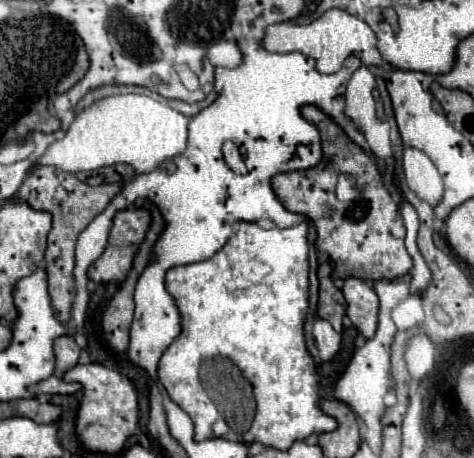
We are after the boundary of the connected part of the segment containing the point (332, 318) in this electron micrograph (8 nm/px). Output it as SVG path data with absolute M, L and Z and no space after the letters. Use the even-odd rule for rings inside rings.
M329 265L319 267L319 305L317 315L321 319L327 319L335 331L341 331L343 317L345 317L347 303L343 299L343 293L333 285L329 277Z

